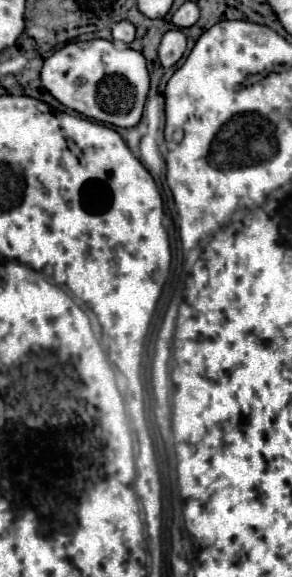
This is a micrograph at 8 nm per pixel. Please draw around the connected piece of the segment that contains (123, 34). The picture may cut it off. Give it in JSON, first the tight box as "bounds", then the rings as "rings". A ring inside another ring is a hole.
{"bounds":[112,21,136,43],"rings":[[[120,21],[120,23],[114,23],[112,27],[112,37],[114,41],[120,41],[120,43],[132,43],[134,41],[134,35],[136,35],[136,29],[132,23],[128,21]]]}

